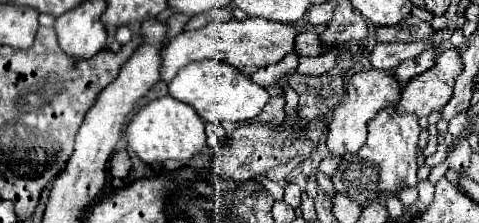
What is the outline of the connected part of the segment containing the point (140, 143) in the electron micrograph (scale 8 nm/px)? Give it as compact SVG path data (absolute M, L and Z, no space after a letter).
M170 95L148 101L142 105L136 115L130 119L126 127L126 141L128 149L138 155L138 159L146 165L164 163L164 161L190 161L198 153L202 153L206 145L204 121L194 113L194 109Z

